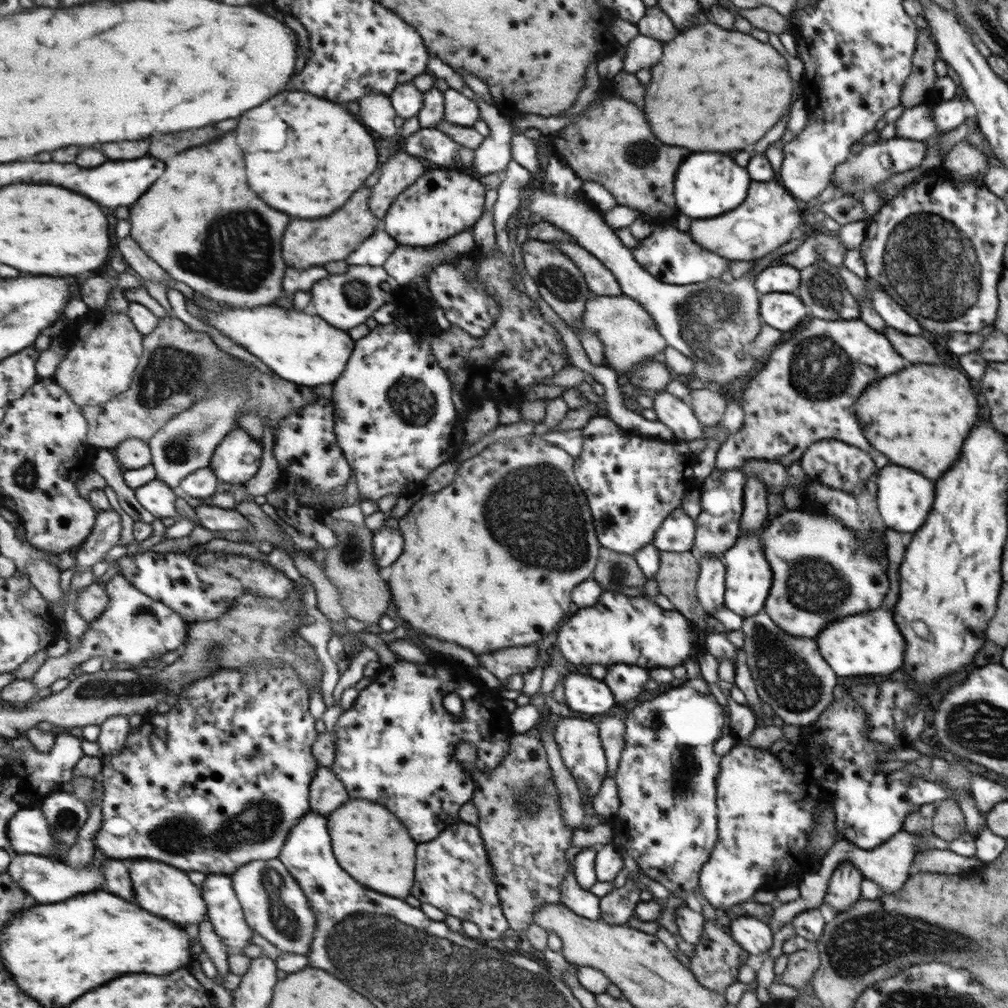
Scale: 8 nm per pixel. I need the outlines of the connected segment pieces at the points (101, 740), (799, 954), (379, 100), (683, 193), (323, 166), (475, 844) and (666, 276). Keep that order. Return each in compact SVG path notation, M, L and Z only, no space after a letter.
M117 715L105 721L100 726L97 740L101 752L98 758L101 759L105 755L117 756L127 742L131 729L130 718L127 715Z
M816 942L811 943L811 946L812 950L797 950L789 954L785 969L780 975L774 977L774 981L799 990L808 984L820 963Z
M371 91L357 100L357 106L361 108L361 118L367 128L381 136L398 136L399 130L393 127L396 114L384 94Z
M717 152L689 154L687 162L679 166L679 178L675 179L674 202L679 202L677 213L690 219L719 217L741 205L749 192L749 177L746 168L739 168L731 158Z
M281 92L271 102L249 110L237 128L239 146L247 154L247 176L255 192L273 208L295 218L331 216L347 204L365 178L377 168L375 144L355 116L343 106L307 92Z
M457 821L447 826L433 840L419 843L419 858L415 858L415 898L419 903L430 904L444 915L472 922L480 932L480 938L491 941L502 937L509 930L505 916L501 910L501 900L497 900L498 886L494 882L494 869L490 865L481 831L476 825Z
M673 226L653 228L636 248L631 248L631 252L643 270L654 275L656 279L674 283L675 286L709 281L711 278L719 278L723 272L729 270L729 261L726 258L699 246L686 231L677 230Z

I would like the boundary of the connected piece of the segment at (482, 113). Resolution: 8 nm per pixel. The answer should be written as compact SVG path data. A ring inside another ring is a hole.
M479 97L473 98L472 100L477 105L478 116L483 119L483 122L485 122L489 128L489 135L485 137L474 150L472 170L479 175L497 172L501 173L506 167L507 162L512 159L510 155L510 138L512 130L510 128L510 124L507 123L506 111L496 105L487 104Z

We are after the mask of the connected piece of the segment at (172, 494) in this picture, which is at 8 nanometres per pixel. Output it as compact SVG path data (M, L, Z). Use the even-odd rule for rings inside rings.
M159 479L151 480L145 486L135 489L135 492L139 502L156 518L177 516L175 500L179 494L166 482L161 482Z

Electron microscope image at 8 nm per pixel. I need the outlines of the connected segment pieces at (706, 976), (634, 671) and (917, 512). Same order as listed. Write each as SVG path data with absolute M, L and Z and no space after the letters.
M707 921L703 922L699 941L694 947L688 969L704 987L723 994L725 988L737 980L737 969L744 964L748 953L731 939L729 933Z
M607 665L605 670L607 674L602 682L610 687L616 705L625 705L637 698L643 691L641 687L649 680L648 670L635 665Z
M883 466L876 478L874 484L877 488L876 505L885 526L907 538L907 532L915 533L917 528L921 528L927 512L931 510L933 482L929 482L921 474L901 468L901 466Z

